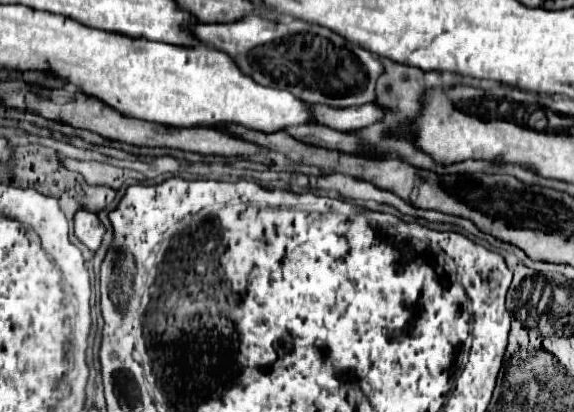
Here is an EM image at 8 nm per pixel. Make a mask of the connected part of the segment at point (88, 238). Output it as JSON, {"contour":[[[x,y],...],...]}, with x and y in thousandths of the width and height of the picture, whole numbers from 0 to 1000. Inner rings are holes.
{"contour":[[[139,510],[136,519],[129,519],[129,573],[164,612],[164,607],[171,607],[171,597],[178,587],[181,549],[174,544],[174,534],[164,515]]]}

